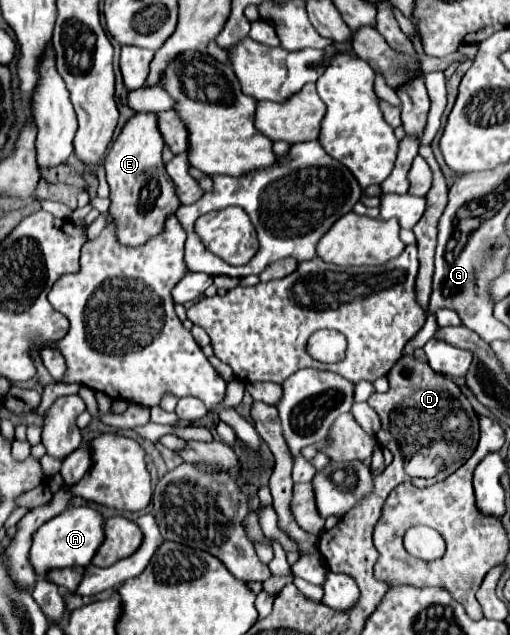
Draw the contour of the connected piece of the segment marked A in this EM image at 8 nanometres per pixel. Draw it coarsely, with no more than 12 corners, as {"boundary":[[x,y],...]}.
{"boundary":[[66,508],[32,536],[30,564],[88,566],[104,540],[102,516]]}

